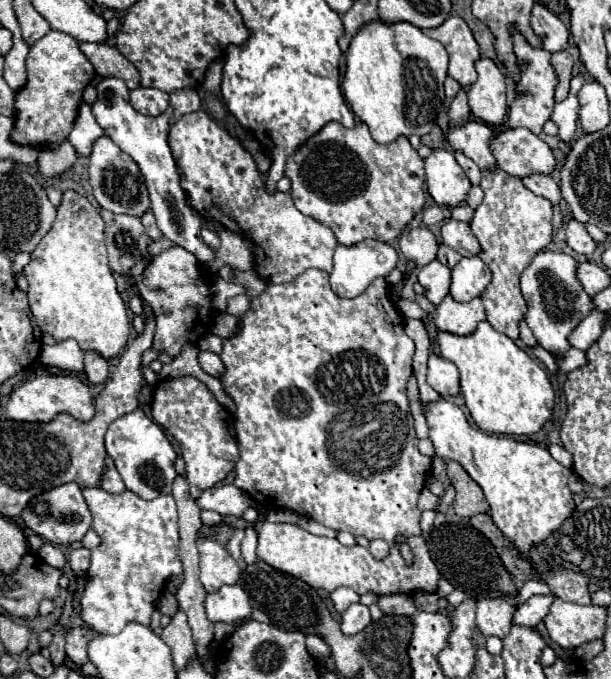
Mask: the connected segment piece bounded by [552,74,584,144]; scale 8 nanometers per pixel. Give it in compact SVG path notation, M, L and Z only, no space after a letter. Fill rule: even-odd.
M582 74L572 76L570 80L570 92L566 96L564 102L554 106L554 114L552 120L558 124L560 128L560 140L562 142L572 142L574 134L576 134L576 120L578 120L578 92L580 92L580 82L576 82L576 78L584 78Z

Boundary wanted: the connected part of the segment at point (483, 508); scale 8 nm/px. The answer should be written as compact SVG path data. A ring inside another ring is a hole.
M448 462L448 478L456 488L456 500L452 506L458 516L476 516L490 510L482 488L466 474L458 462Z

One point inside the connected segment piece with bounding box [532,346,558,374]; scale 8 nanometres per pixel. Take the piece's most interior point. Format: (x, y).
(546, 358)

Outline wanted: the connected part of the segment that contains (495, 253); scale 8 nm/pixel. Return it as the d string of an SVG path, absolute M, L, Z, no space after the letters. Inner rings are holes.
M504 170L482 172L480 188L484 190L484 200L476 208L470 228L480 242L478 258L490 268L492 280L484 290L486 320L498 330L518 340L518 324L526 316L526 302L520 292L520 274L532 258L552 242L552 204L532 194L522 180L508 176Z

